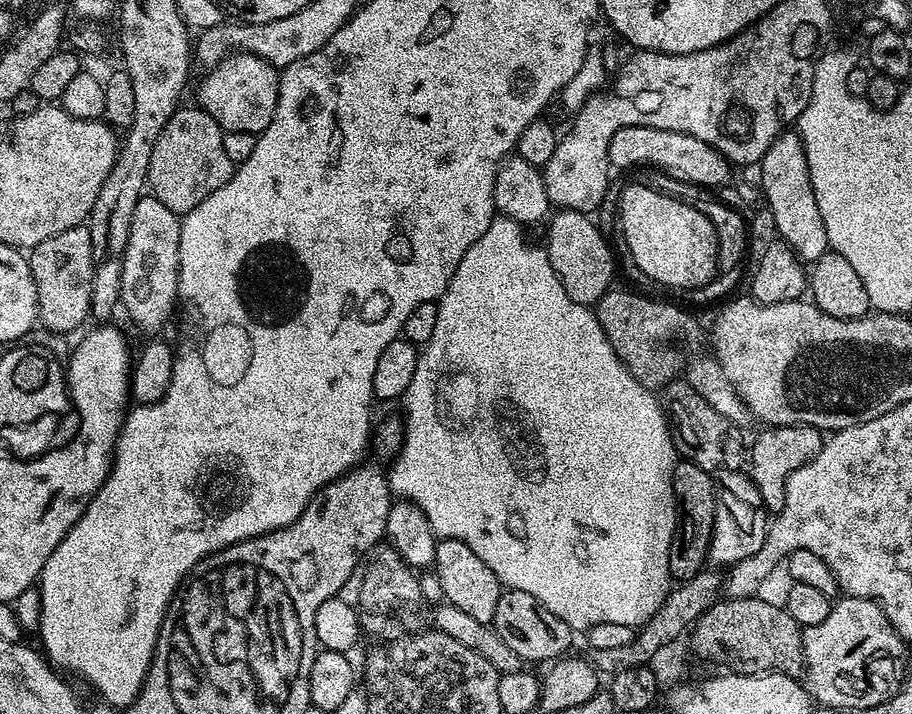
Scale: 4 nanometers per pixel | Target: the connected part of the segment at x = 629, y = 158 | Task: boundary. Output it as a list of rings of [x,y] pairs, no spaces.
[[[641,124],[626,126],[622,130],[618,130],[614,134],[614,138],[610,138],[608,162],[613,169],[656,169],[672,179],[697,185],[701,189],[716,190],[729,183],[730,165],[728,159],[718,150],[714,150],[714,146],[710,146],[706,142],[702,142],[702,138],[694,138],[690,134],[682,134],[674,130],[647,128]]]

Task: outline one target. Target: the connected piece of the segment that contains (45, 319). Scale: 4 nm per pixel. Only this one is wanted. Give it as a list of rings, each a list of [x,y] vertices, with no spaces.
[[[87,226],[62,230],[54,238],[46,238],[31,249],[28,265],[38,294],[38,320],[52,332],[72,332],[92,310],[92,283],[94,282],[94,254],[90,246]]]

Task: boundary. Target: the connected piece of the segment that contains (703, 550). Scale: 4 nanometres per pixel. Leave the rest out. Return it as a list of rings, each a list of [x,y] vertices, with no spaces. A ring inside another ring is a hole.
[[[681,459],[672,475],[672,492],[676,496],[676,506],[682,513],[682,519],[678,531],[672,535],[668,574],[673,581],[683,582],[694,578],[705,567],[708,558],[716,513],[716,482],[713,473],[694,460]]]

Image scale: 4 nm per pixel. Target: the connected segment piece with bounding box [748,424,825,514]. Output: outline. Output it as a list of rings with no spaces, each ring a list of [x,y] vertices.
[[[791,424],[790,426],[764,426],[752,440],[752,453],[748,460],[752,463],[750,475],[758,494],[762,494],[762,502],[769,513],[782,510],[786,502],[786,482],[790,474],[802,466],[806,466],[822,450],[825,437],[821,429],[811,428],[809,424]]]

